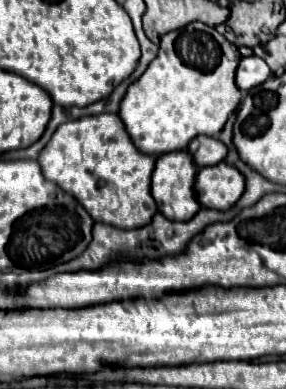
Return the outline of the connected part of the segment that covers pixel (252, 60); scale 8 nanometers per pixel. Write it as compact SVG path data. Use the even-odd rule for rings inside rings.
M243 57L239 61L239 67L237 67L237 73L235 73L235 83L241 91L247 91L259 83L263 83L267 77L269 77L269 67L267 63L261 59L261 57Z

